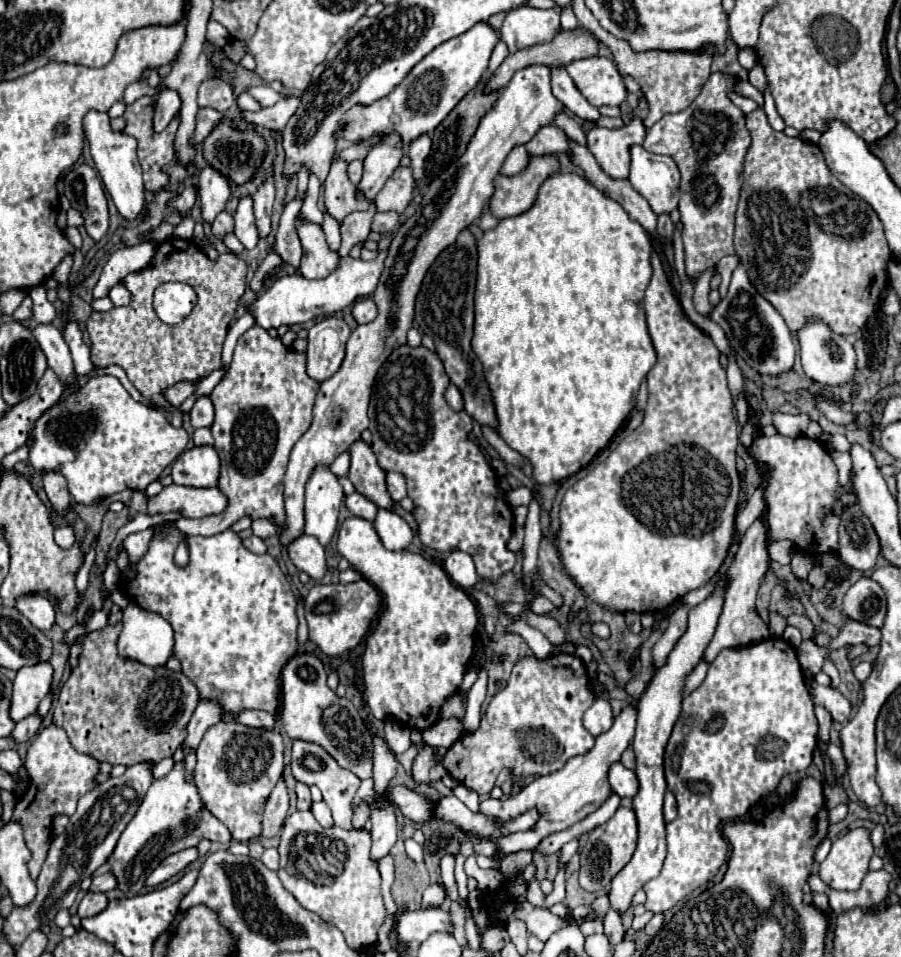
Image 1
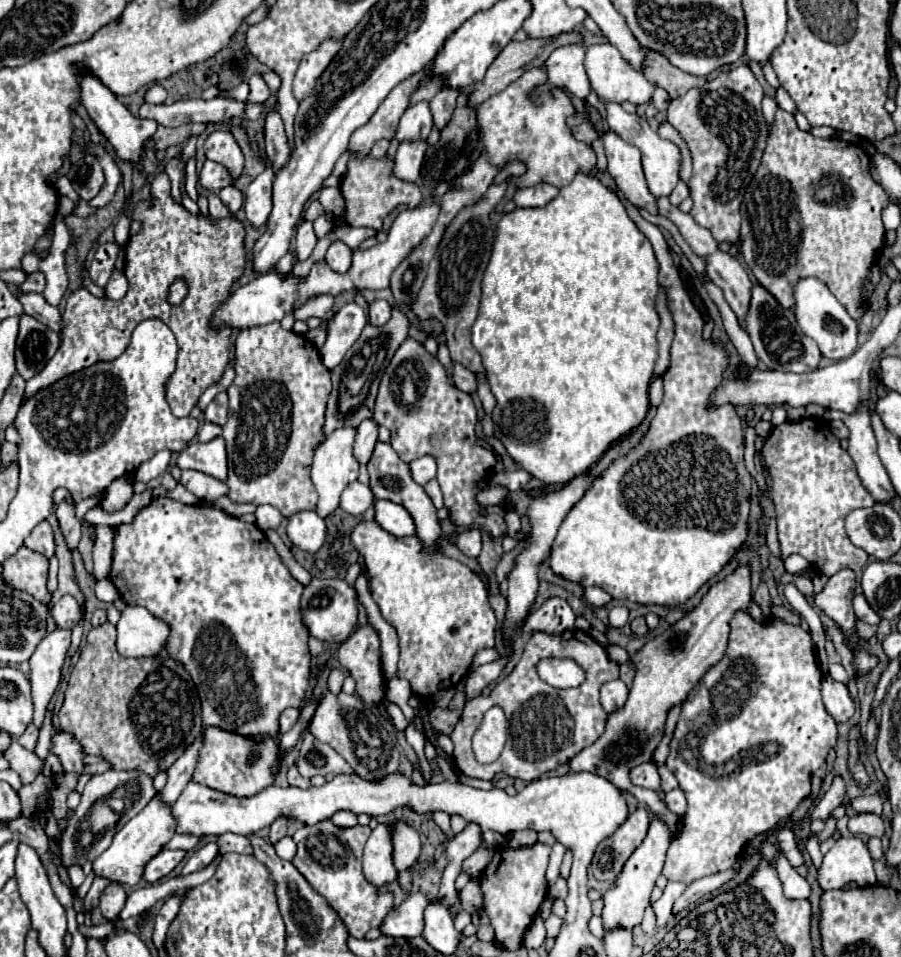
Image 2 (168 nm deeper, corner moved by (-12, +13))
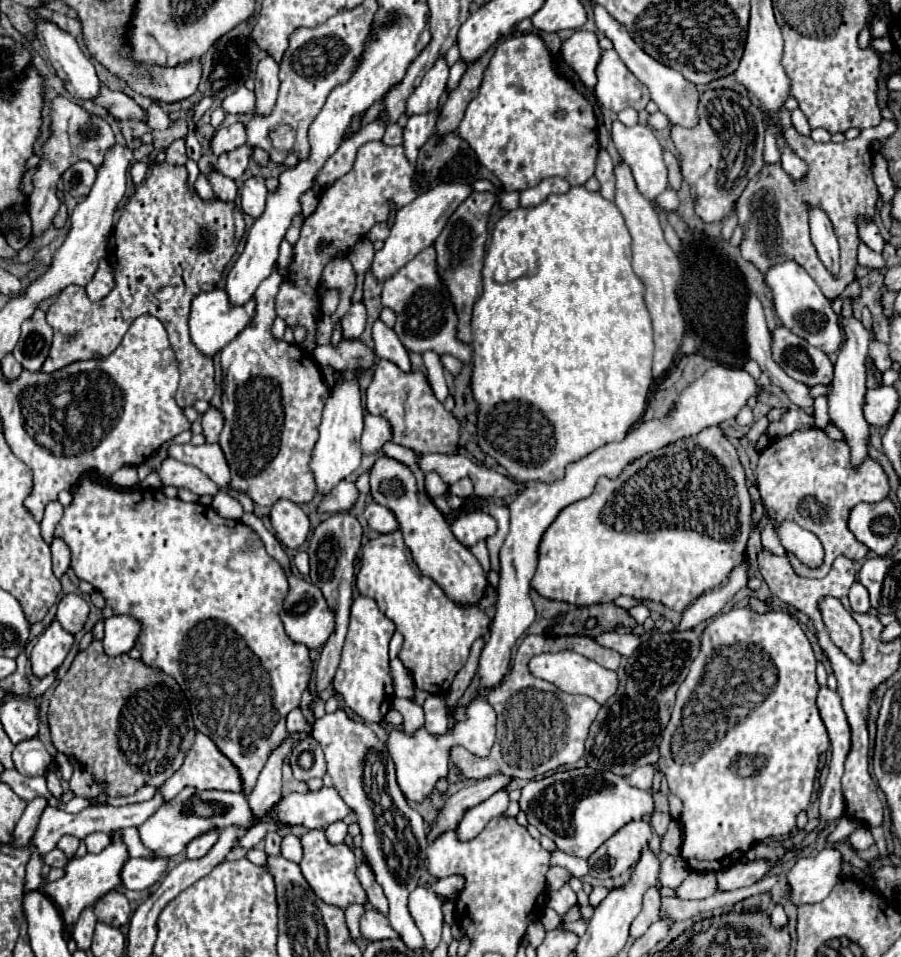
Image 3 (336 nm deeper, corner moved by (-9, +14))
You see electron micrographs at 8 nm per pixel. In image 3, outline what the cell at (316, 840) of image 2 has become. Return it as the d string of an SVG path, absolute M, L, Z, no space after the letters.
M310 830L308 834L302 836L302 846L304 846L304 858L300 862L302 874L306 878L306 882L310 884L310 888L314 890L314 894L324 900L326 904L338 906L338 908L346 908L348 904L364 904L366 902L366 894L362 884L356 878L356 856L352 852L350 846L346 844L330 844L324 836L322 830Z

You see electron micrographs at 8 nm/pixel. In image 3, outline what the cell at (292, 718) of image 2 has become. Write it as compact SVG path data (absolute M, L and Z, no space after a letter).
M294 708L290 714L288 714L288 730L290 732L304 732L304 734L310 734L312 732L312 724L304 718L302 710L300 708Z

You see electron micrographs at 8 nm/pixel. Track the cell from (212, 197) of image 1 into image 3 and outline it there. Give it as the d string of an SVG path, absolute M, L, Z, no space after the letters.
M236 122L228 128L220 128L214 138L212 138L212 150L216 156L224 154L224 152L230 152L230 150L236 150L238 146L242 146L246 142L246 130L244 130L244 124L242 122Z

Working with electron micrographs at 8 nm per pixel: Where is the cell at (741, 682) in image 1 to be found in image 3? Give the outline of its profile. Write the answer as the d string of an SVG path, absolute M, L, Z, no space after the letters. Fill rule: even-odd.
M732 608L730 612L720 614L712 622L708 622L706 630L700 636L700 654L692 662L686 680L680 684L676 692L676 704L672 708L672 718L668 726L664 728L664 738L660 744L660 760L658 760L658 768L664 772L672 794L682 800L682 812L680 812L682 852L680 856L688 862L692 870L718 872L722 868L728 868L730 864L736 864L746 854L746 850L752 848L752 844L766 840L766 838L790 836L792 832L796 832L796 816L810 806L810 794L812 794L812 786L814 786L814 778L818 770L818 758L822 752L830 748L826 726L822 724L822 718L816 708L816 694L818 694L818 682L816 682L816 658L814 658L812 646L804 630L798 626L798 622L788 612L754 614L750 608L746 610ZM740 700L756 700L756 708L750 710L750 714L742 722L740 722Z

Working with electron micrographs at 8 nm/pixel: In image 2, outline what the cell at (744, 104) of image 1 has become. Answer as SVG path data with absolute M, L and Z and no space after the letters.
M765 95L763 97L763 115L765 115L765 119L767 119L767 123L771 125L773 123L773 117L775 117L775 111L777 111L777 103L775 103L775 99L773 97L769 97L769 95Z

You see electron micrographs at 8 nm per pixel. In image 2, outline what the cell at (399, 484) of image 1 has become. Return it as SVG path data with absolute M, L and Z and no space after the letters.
M429 455L411 461L409 467L411 467L413 481L419 483L419 485L425 485L425 483L427 483L429 479L433 479L435 473L437 473L437 463L435 463L435 459L429 457Z

